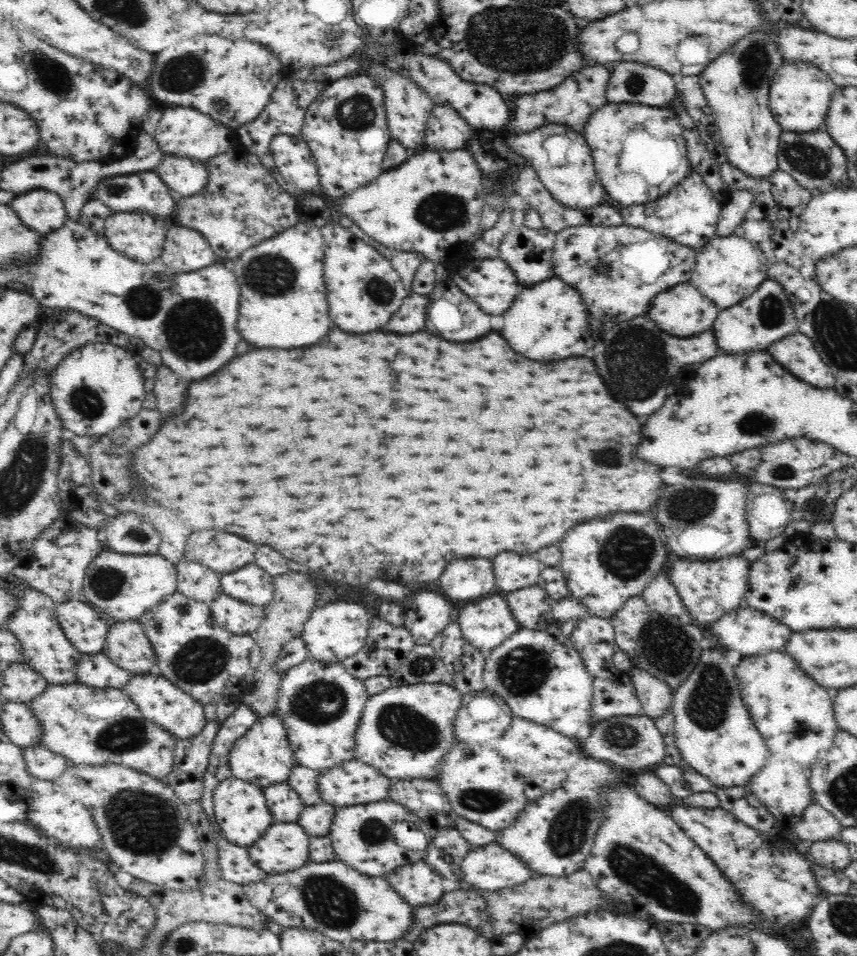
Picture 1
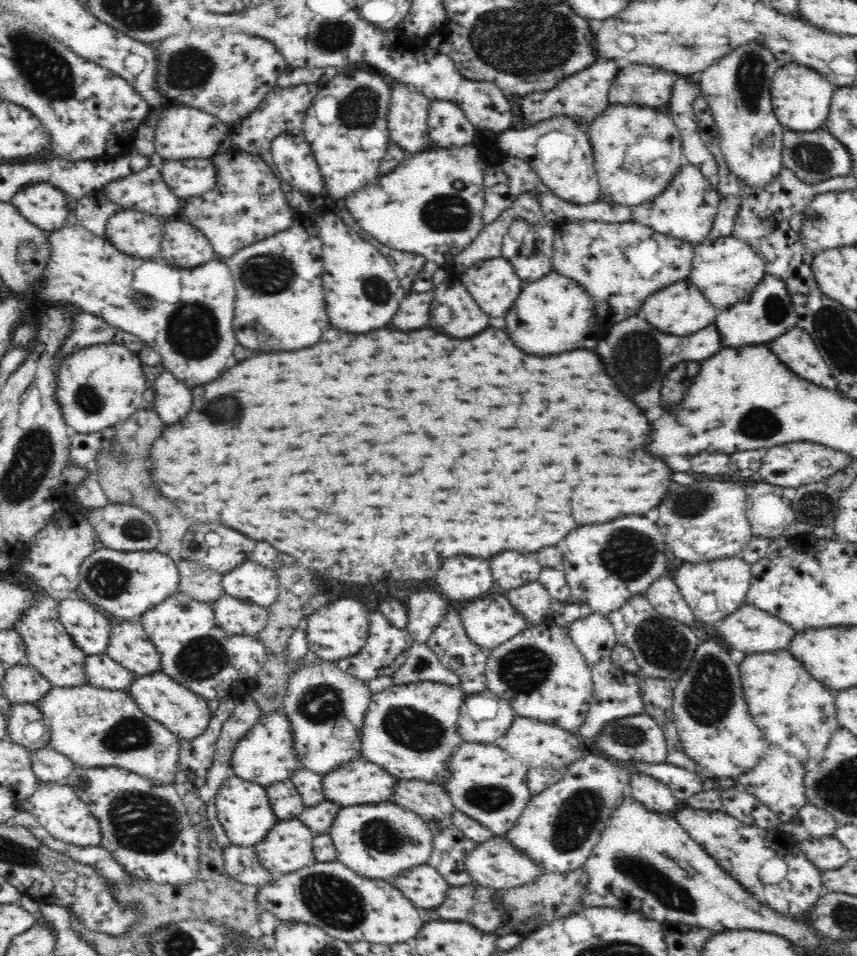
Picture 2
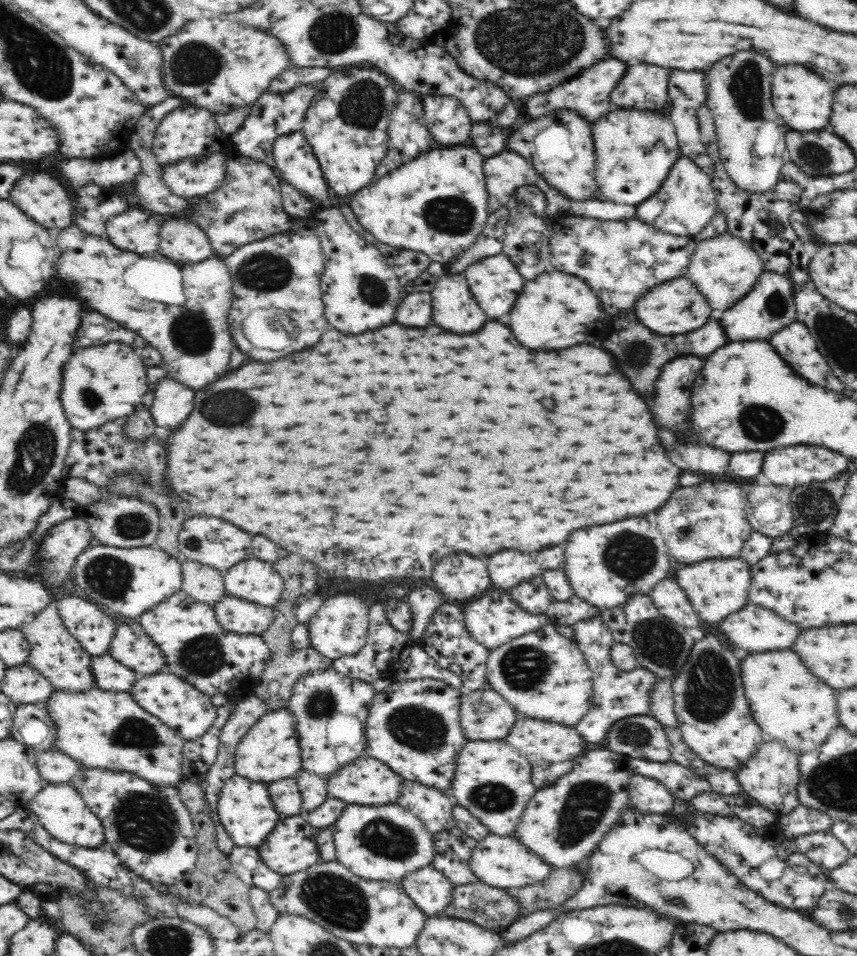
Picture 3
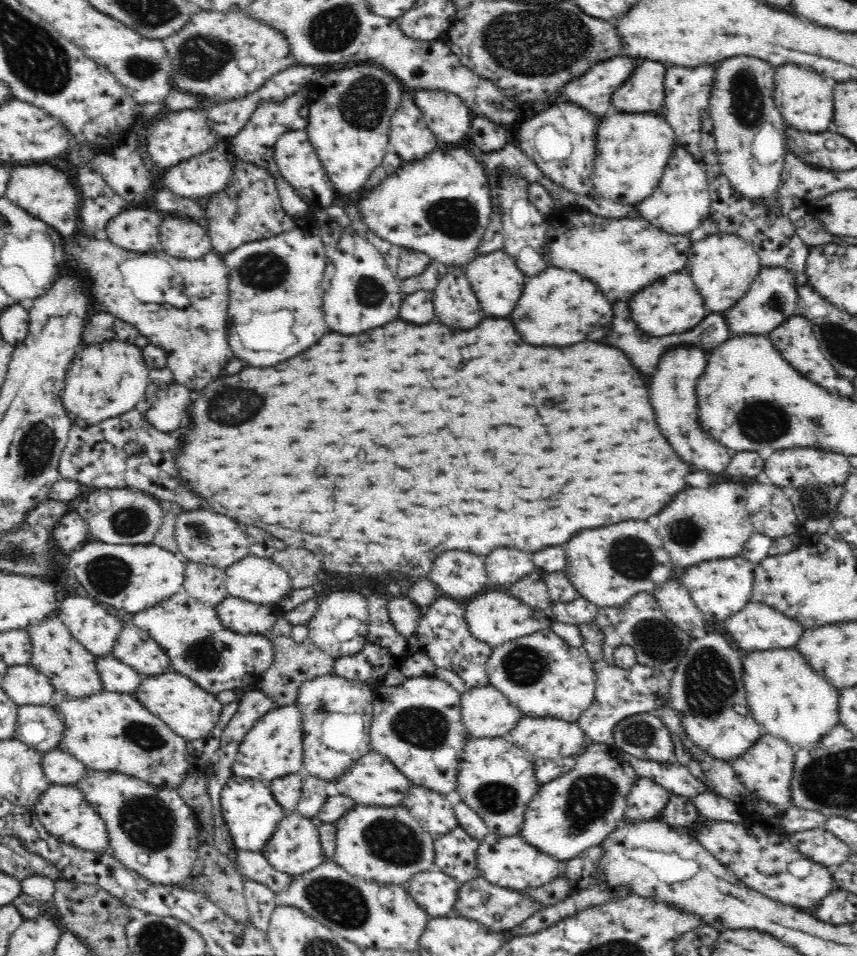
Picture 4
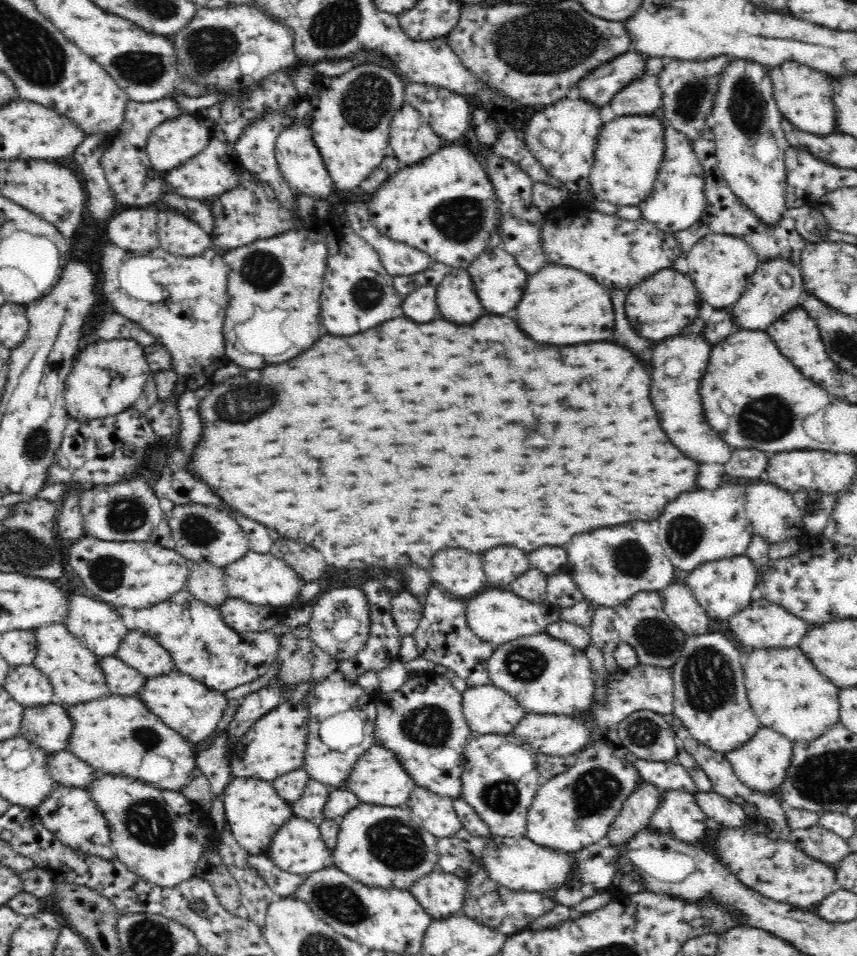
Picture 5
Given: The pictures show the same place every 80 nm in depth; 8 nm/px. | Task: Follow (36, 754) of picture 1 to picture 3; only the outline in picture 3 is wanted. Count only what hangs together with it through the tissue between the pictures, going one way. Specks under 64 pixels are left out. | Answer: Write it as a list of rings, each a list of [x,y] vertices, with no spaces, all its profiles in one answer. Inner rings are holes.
[[[50,748],[46,752],[38,752],[40,754],[36,756],[36,767],[44,781],[53,782],[54,784],[68,782],[82,767],[78,762],[70,758],[70,755],[58,751],[56,748]]]

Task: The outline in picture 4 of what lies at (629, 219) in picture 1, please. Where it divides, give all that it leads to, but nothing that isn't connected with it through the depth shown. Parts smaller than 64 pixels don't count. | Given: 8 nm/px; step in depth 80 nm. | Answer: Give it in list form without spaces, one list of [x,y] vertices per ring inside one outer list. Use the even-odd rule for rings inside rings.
[[[676,146],[658,188],[636,206],[637,215],[668,234],[688,235],[710,218],[712,199],[704,165]]]

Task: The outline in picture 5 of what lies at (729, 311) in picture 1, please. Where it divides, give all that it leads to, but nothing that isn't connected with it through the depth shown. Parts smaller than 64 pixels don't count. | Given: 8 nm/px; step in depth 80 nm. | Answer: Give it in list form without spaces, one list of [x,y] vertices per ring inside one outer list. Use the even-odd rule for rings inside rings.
[[[772,259],[766,264],[761,263],[757,271],[750,278],[746,292],[738,299],[732,308],[732,318],[736,320],[736,327],[742,330],[767,331],[770,325],[773,325],[780,317],[787,312],[802,306],[806,294],[802,289],[803,277],[801,276],[801,267],[786,259]],[[782,273],[789,274],[793,279],[793,284],[783,286],[778,278]]]

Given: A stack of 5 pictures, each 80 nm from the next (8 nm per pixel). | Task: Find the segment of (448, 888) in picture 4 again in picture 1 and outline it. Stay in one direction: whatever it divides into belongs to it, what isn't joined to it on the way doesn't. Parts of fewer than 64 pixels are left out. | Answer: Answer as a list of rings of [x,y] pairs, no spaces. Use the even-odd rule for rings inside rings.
[[[423,860],[398,866],[382,878],[413,908],[435,904],[449,887],[443,876]]]

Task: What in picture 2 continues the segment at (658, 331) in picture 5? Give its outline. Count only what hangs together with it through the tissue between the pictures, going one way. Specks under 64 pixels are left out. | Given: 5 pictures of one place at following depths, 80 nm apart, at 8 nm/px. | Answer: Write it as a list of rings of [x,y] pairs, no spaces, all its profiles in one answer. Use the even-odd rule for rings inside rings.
[[[689,280],[665,286],[662,290],[651,294],[650,298],[646,298],[644,306],[642,306],[642,314],[658,330],[668,332],[668,334],[676,334],[676,336],[694,334],[694,332],[706,328],[708,324],[712,324],[714,318],[716,318],[714,306],[698,290],[698,287]]]

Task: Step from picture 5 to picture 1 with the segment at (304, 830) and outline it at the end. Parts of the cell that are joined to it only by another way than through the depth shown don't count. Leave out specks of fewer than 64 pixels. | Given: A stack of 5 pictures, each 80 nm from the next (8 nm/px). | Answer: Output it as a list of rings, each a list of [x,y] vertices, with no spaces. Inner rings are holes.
[[[294,822],[272,823],[254,844],[250,844],[245,849],[255,868],[262,869],[268,875],[287,873],[309,862],[309,836]]]

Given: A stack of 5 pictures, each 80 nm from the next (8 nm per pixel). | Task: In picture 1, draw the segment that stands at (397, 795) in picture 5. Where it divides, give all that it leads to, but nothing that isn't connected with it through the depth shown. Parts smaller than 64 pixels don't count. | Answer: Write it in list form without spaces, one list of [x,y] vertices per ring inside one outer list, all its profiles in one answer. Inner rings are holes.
[[[358,760],[340,762],[318,778],[322,802],[332,806],[352,806],[388,798],[390,780],[378,774],[372,766]]]

